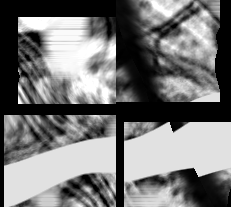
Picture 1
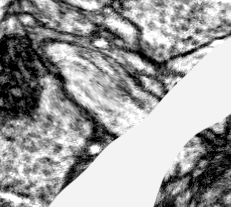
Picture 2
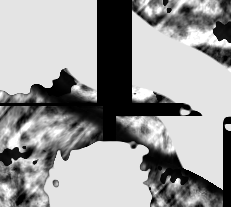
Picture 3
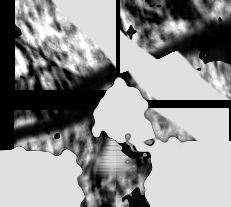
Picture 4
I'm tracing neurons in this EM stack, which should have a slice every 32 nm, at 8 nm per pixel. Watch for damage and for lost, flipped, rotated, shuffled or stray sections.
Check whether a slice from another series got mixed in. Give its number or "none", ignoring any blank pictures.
2

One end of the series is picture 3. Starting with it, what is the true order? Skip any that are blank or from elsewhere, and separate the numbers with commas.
3, 1, 4

